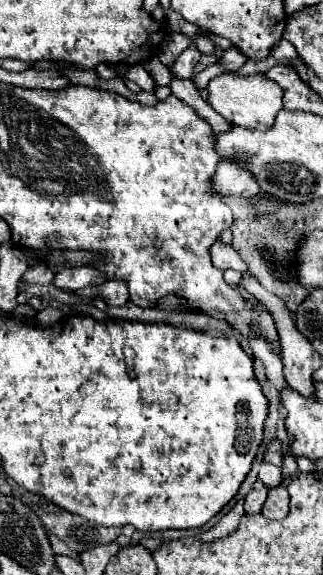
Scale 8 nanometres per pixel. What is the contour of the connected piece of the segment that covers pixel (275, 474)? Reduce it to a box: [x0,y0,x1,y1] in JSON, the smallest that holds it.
[258,463,282,487]

